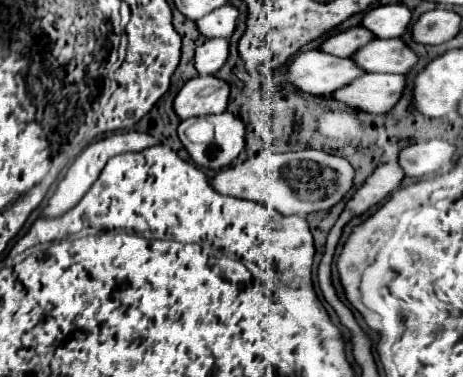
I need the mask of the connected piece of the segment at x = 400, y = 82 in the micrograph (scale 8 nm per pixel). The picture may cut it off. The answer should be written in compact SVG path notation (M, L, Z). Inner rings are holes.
M365 74L327 96L367 114L385 114L401 98L403 88L405 88L405 76Z

